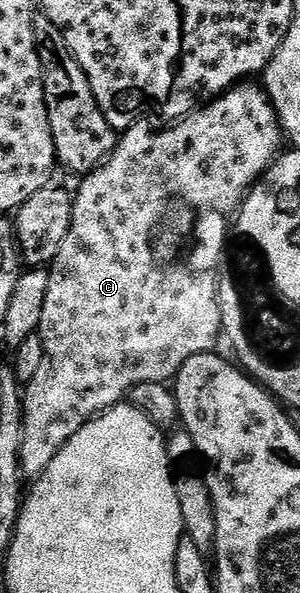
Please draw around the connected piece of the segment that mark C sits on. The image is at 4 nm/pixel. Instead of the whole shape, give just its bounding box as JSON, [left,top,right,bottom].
[21,82,283,482]

